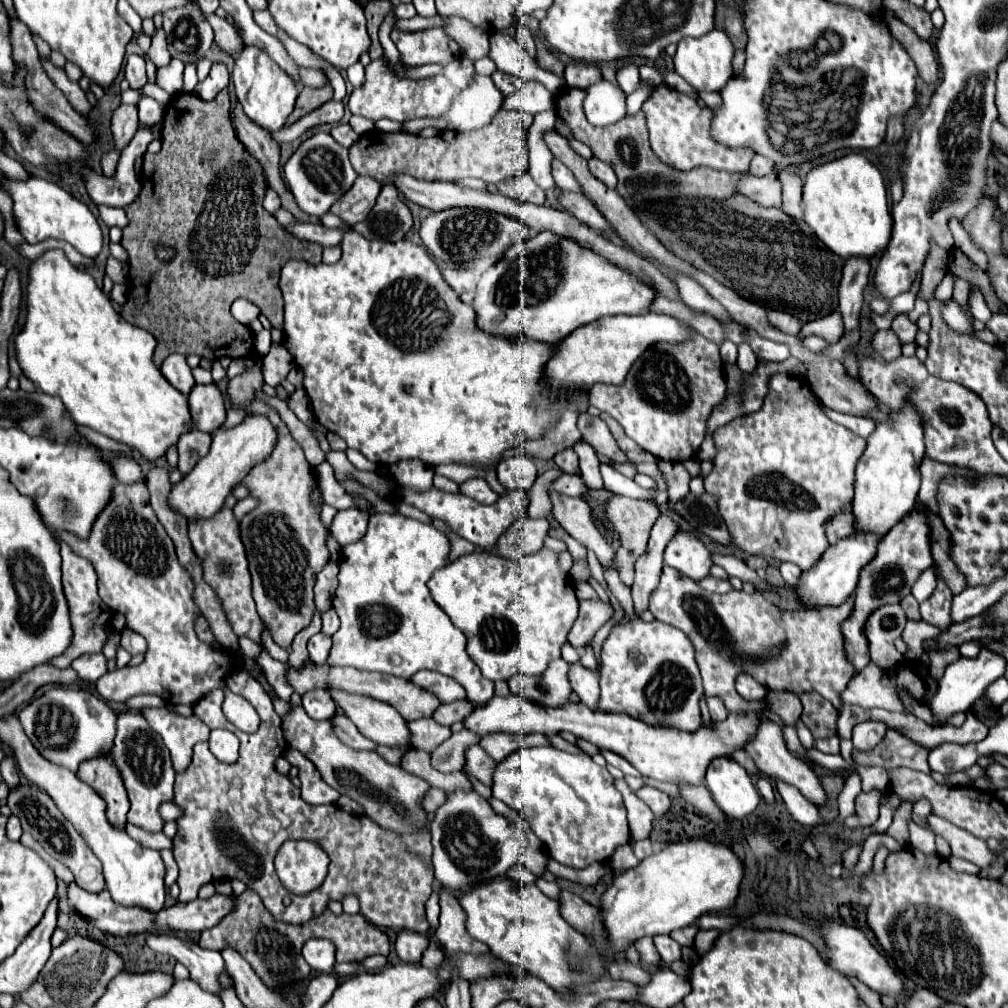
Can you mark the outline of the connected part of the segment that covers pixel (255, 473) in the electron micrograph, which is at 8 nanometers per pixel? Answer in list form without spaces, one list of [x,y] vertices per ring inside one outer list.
[[[246,358],[246,368],[248,368],[246,374],[228,380],[228,390],[226,390],[228,400],[230,400],[232,408],[242,408],[242,410],[246,410],[246,414],[258,414],[258,416],[268,418],[274,424],[274,428],[278,430],[278,440],[276,440],[276,448],[272,450],[272,456],[268,456],[268,460],[262,460],[260,464],[256,464],[256,468],[252,468],[252,472],[248,472],[248,476],[240,482],[242,486],[248,488],[250,496],[254,496],[258,500],[258,506],[240,520],[240,536],[242,536],[242,542],[246,548],[246,558],[250,564],[248,570],[252,576],[252,596],[254,596],[258,614],[260,614],[262,622],[270,628],[274,642],[288,650],[294,636],[302,628],[306,628],[314,616],[312,588],[316,582],[316,574],[324,568],[324,564],[330,558],[330,552],[326,548],[328,528],[320,520],[320,504],[312,502],[312,492],[314,492],[314,488],[318,488],[316,470],[304,458],[300,444],[290,436],[280,414],[274,408],[270,408],[264,400],[256,398],[256,392],[262,392],[262,386],[264,386],[260,360]]]

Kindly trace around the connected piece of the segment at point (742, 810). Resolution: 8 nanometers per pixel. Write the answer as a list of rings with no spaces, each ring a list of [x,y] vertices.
[[[726,756],[712,760],[706,772],[706,786],[718,808],[732,818],[748,816],[760,802],[752,778],[738,762]]]

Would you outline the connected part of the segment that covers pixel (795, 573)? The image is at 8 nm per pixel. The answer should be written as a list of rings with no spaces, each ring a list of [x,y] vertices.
[[[782,562],[780,574],[782,574],[786,584],[798,584],[798,578],[802,576],[802,570],[796,564],[792,564],[792,562]]]

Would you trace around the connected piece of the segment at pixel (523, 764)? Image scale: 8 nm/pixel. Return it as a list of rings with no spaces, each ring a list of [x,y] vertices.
[[[552,746],[520,748],[496,766],[492,796],[514,808],[548,848],[548,856],[564,866],[580,870],[594,862],[608,862],[618,846],[630,842],[630,828],[626,822],[622,794],[614,788],[614,778],[610,776],[610,772],[594,764],[588,754],[570,754]]]

